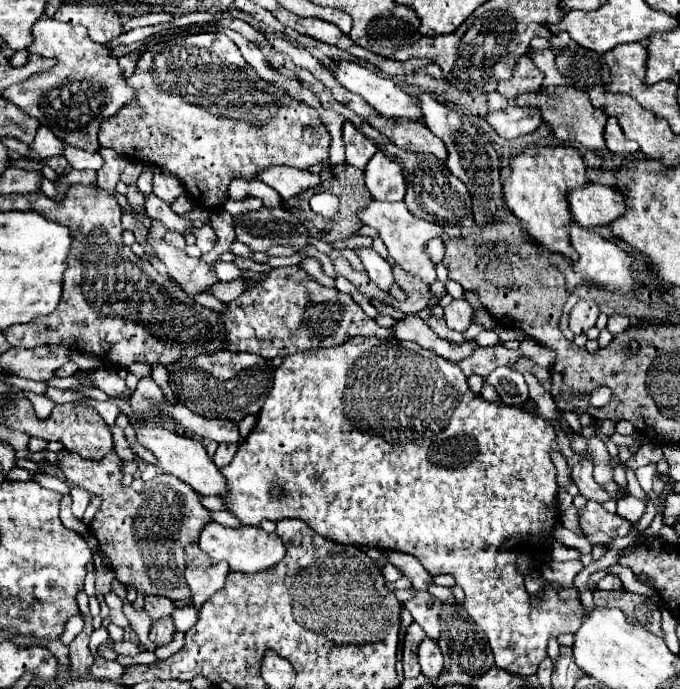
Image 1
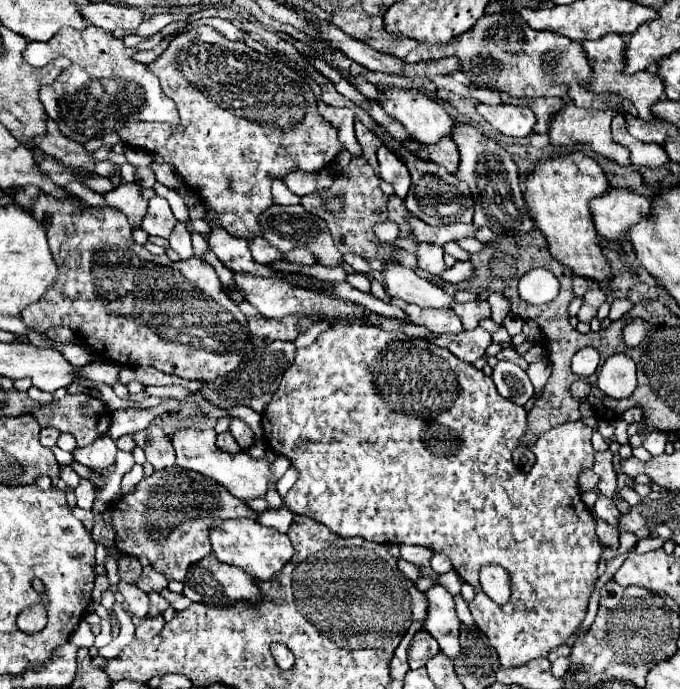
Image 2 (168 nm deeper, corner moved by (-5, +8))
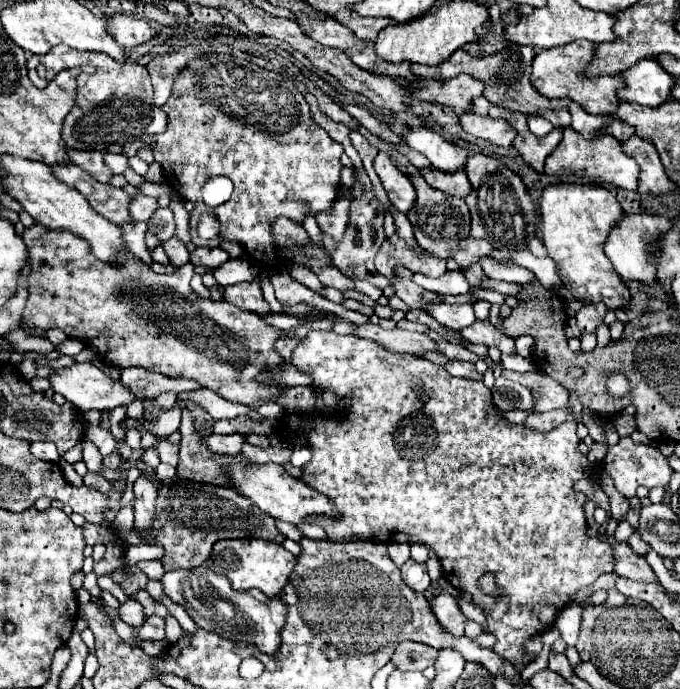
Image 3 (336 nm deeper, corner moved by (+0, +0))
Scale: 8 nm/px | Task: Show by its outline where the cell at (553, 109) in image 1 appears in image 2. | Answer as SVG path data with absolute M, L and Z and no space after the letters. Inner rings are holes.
M569 104L565 108L561 108L559 112L555 112L551 116L549 122L549 138L551 144L555 146L567 146L567 144L587 144L591 150L595 150L597 154L627 166L629 164L629 152L625 150L625 146L615 144L611 138L611 120L615 116L613 108L607 110L591 110L591 108L579 108L575 104Z

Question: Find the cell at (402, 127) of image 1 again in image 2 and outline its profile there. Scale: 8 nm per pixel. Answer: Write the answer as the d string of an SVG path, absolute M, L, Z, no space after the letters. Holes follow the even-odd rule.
M451 138L441 140L441 144L417 144L417 140L405 140L403 144L407 148L411 148L409 152L413 152L415 156L439 162L451 174L455 174L457 164L459 164L459 152L457 152L457 146L455 146L455 142Z

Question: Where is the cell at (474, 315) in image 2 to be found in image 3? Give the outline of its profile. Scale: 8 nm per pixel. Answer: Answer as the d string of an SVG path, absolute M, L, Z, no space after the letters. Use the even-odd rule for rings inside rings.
M476 320L472 326L462 330L462 336L472 342L472 344L484 344L484 346L494 346L502 354L516 354L514 350L514 340L504 336L500 330L496 330L488 320L480 322Z

